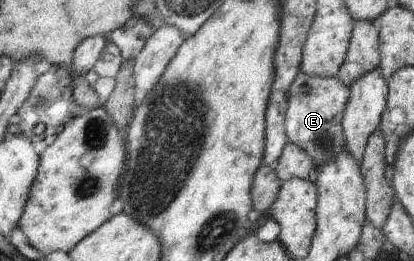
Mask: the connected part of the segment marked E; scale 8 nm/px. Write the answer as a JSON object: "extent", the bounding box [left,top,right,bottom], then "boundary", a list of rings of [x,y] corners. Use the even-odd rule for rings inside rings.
{"extent":[285,72,351,169],"boundary":[[[301,72],[289,95],[285,128],[290,142],[299,145],[313,159],[316,169],[335,156],[348,151],[343,117],[349,105],[351,89],[339,77],[330,78]]]}

